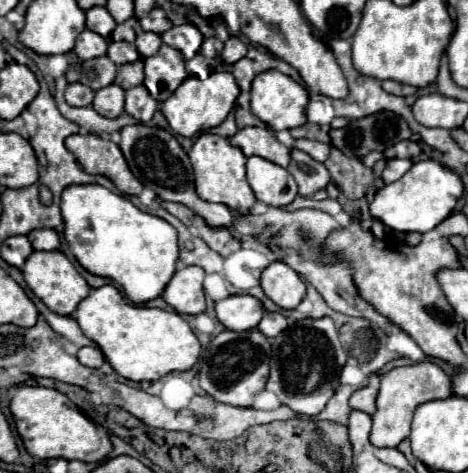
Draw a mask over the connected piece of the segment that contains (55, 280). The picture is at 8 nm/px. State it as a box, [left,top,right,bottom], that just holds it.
[23,250,89,316]

